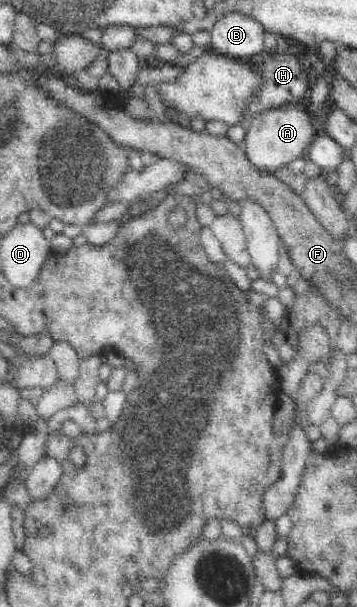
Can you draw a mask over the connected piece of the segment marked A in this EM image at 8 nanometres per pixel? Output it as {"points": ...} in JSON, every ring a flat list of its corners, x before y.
{"points":[[301,103,285,104,275,110,257,116,246,130,243,148,249,162,262,171,273,173,288,165,292,160,303,157,318,132,310,114,301,107]]}

